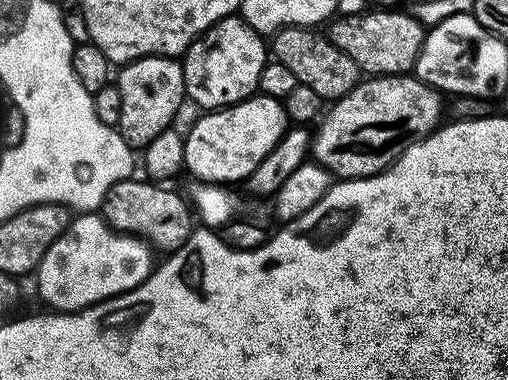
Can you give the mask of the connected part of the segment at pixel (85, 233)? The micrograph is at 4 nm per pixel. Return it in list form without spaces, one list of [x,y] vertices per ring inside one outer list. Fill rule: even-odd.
[[[81,212],[70,221],[67,232],[47,248],[47,256],[37,265],[35,279],[37,290],[46,302],[48,309],[53,312],[76,312],[84,310],[86,306],[96,306],[99,302],[106,302],[108,298],[115,298],[126,290],[134,290],[143,284],[155,269],[154,251],[149,243],[141,238],[134,238],[132,234],[119,234],[105,223],[104,218],[97,212]]]

